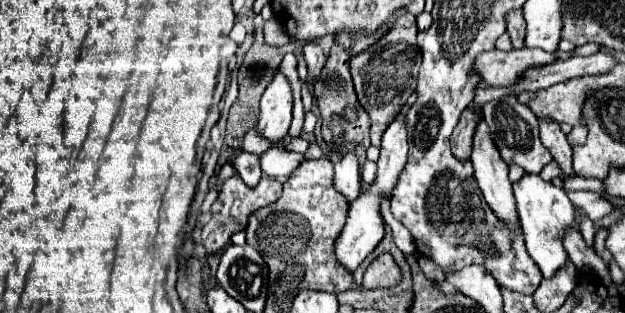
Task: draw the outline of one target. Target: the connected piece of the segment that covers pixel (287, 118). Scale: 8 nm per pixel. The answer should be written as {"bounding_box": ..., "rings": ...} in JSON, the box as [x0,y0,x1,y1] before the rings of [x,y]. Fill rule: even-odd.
{"bounding_box":[258,69,292,141],"rings":[[[276,69],[272,83],[266,87],[260,101],[258,133],[270,141],[280,141],[288,135],[292,121],[292,85],[288,77]]]}

